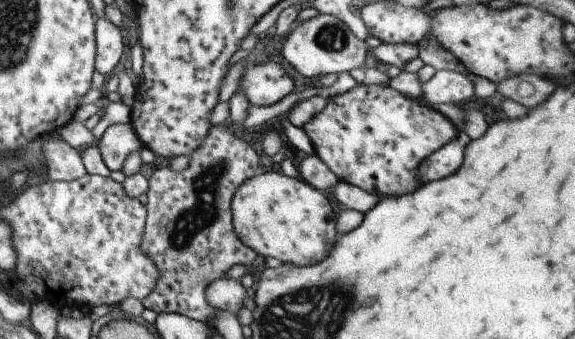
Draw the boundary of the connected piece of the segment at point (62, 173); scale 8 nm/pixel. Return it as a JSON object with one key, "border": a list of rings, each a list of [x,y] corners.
{"border":[[[49,137],[40,144],[48,181],[70,181],[85,173],[79,149],[69,146],[63,139]]]}

